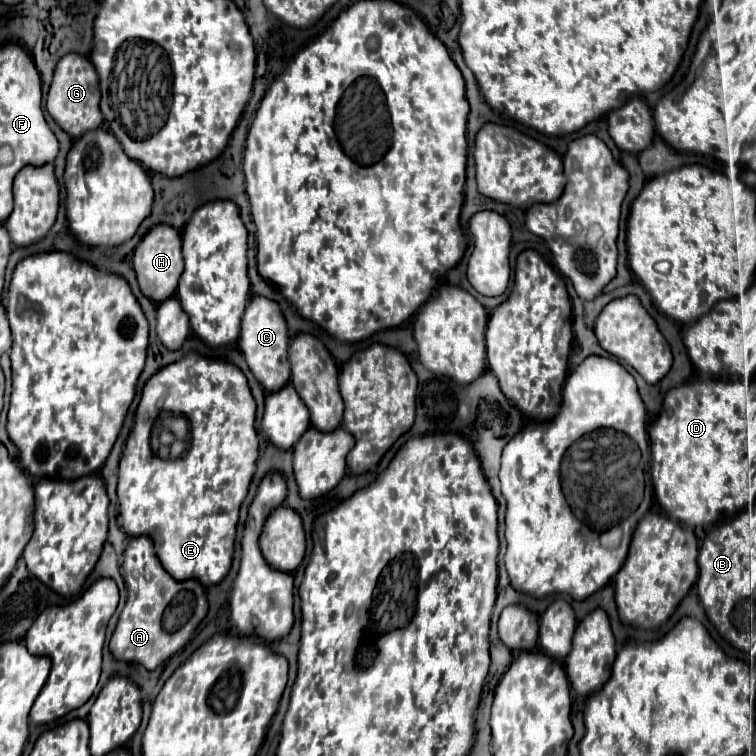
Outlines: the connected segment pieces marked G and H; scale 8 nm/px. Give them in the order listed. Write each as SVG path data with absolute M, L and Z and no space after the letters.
M76 53L64 55L56 69L54 69L54 81L50 85L48 93L48 113L52 119L66 131L72 139L80 139L86 131L98 129L102 125L102 113L100 113L100 89L98 89L98 75L94 65Z
M158 225L134 249L132 267L136 271L136 279L138 279L140 291L152 303L160 303L160 301L166 301L172 295L176 295L176 285L178 285L180 275L184 271L184 259L182 259L180 247L182 247L180 233L174 227L170 227L170 225Z

